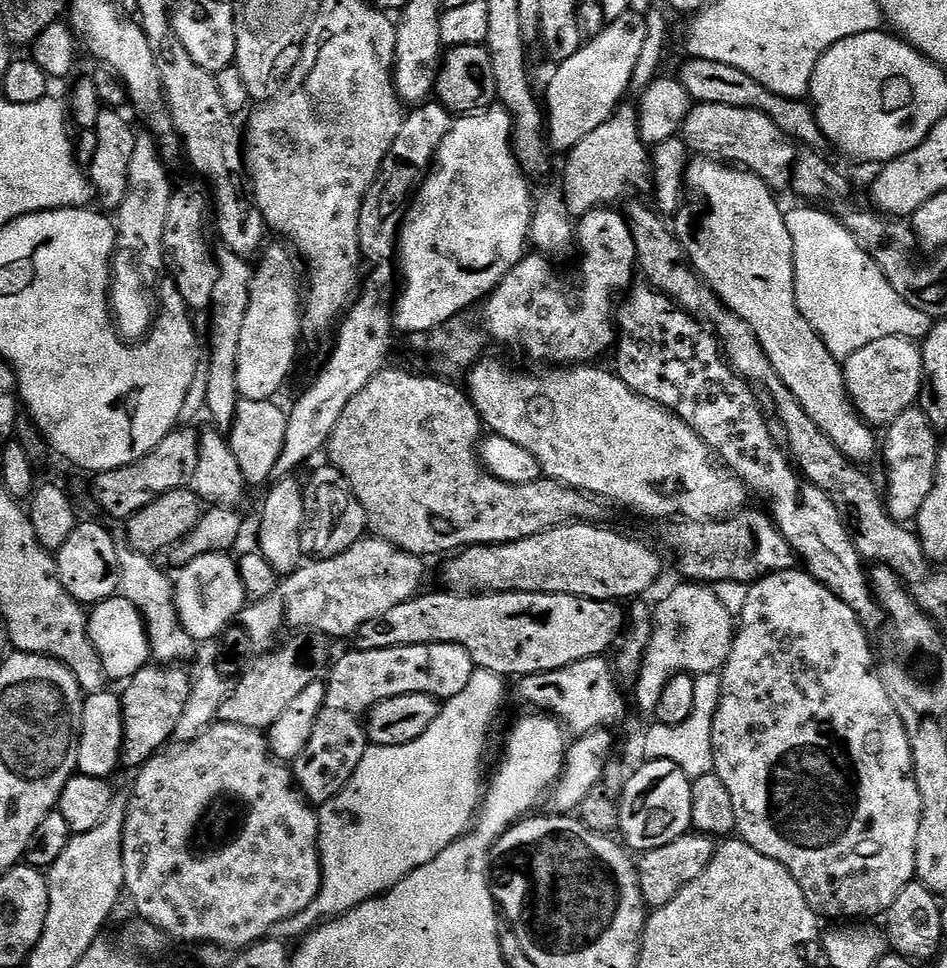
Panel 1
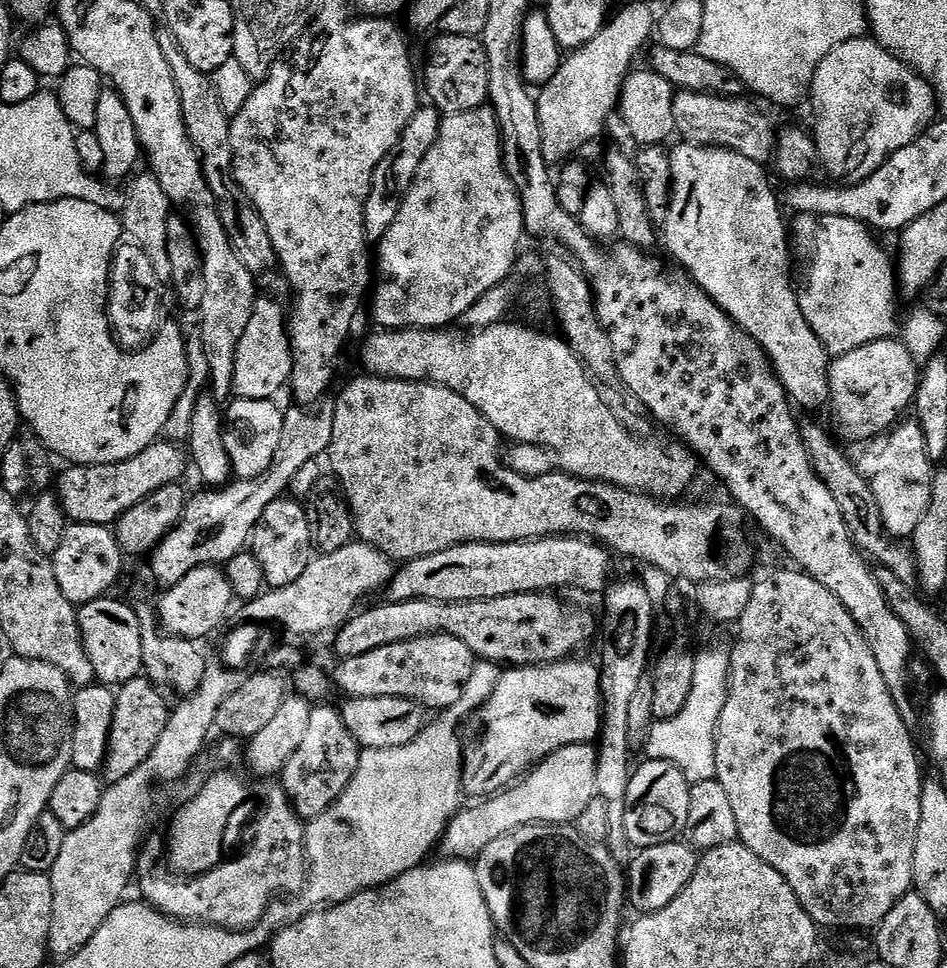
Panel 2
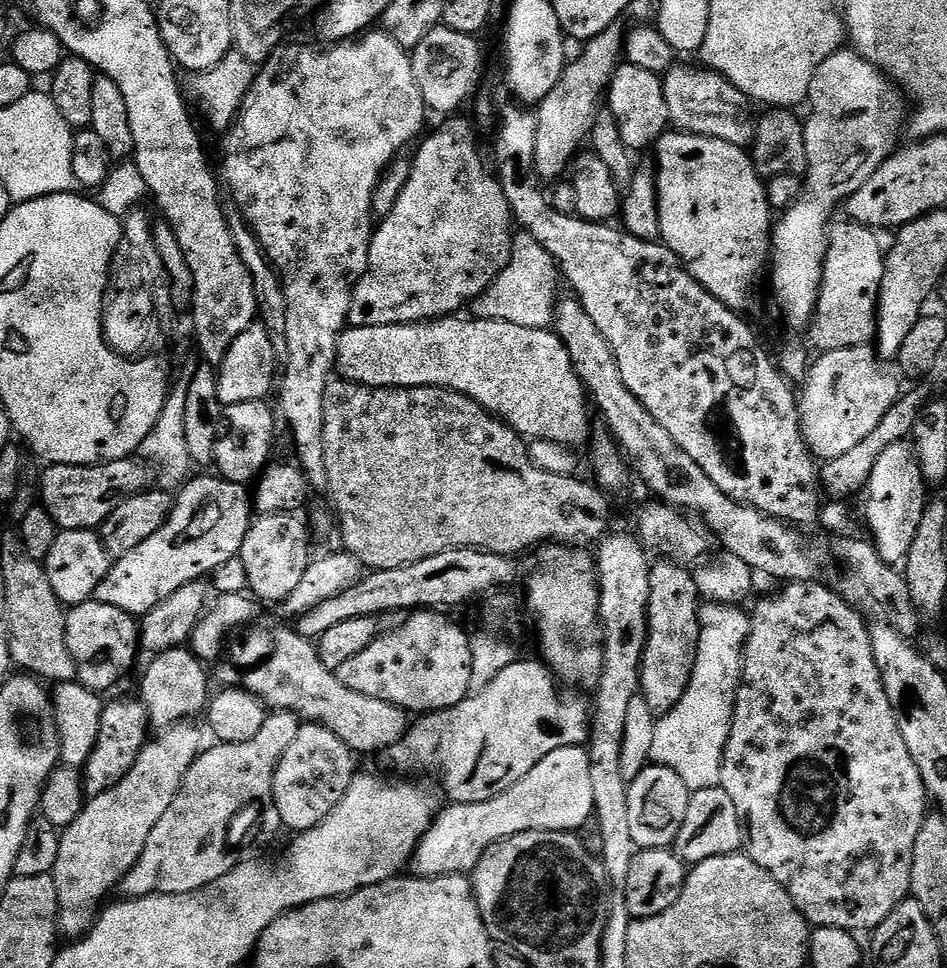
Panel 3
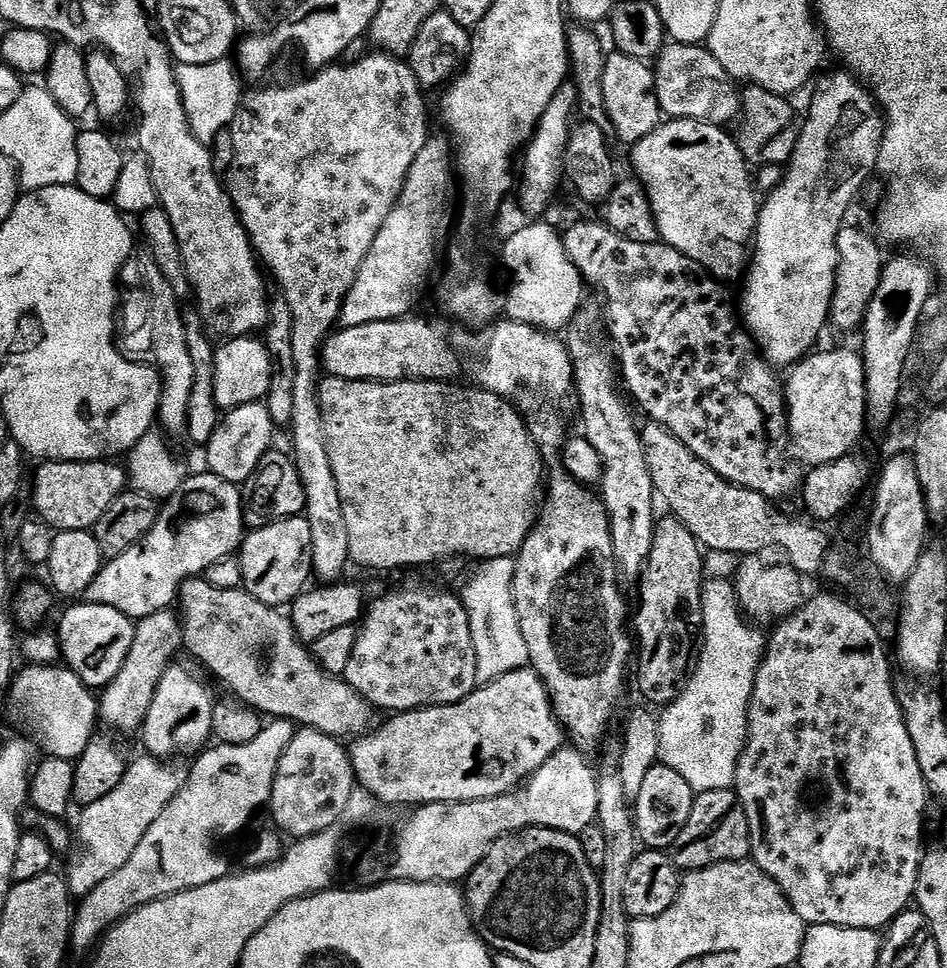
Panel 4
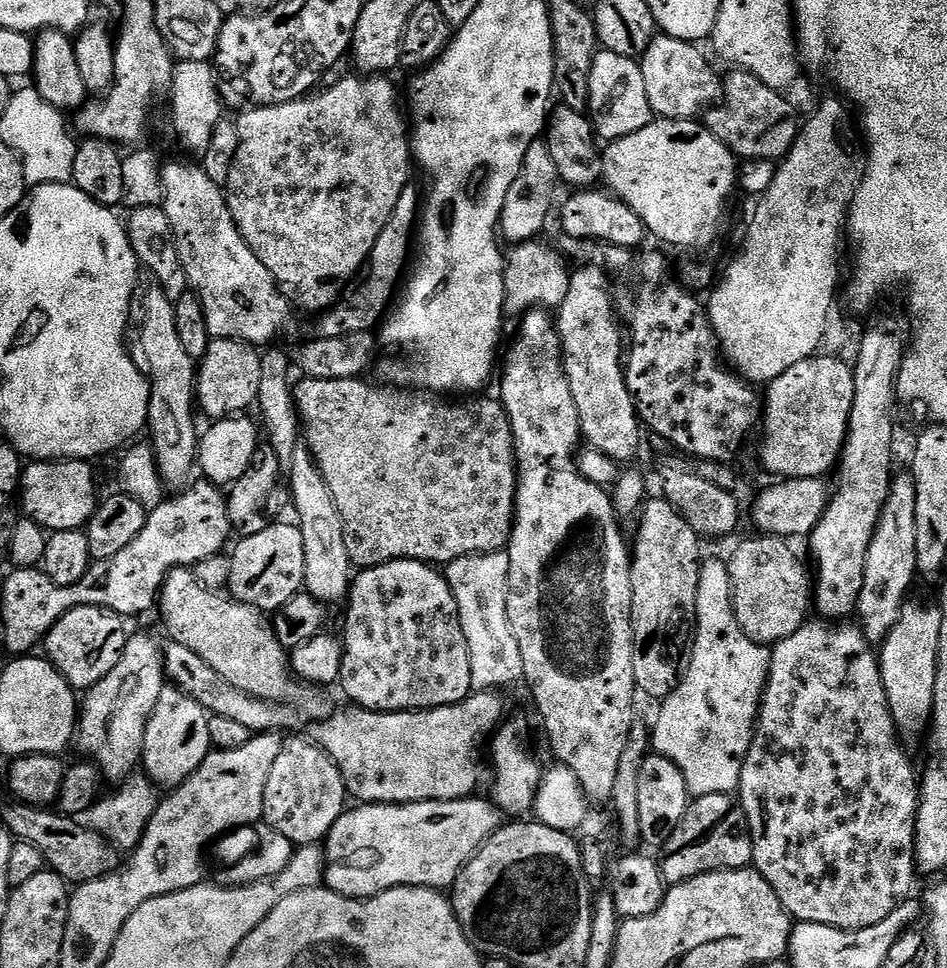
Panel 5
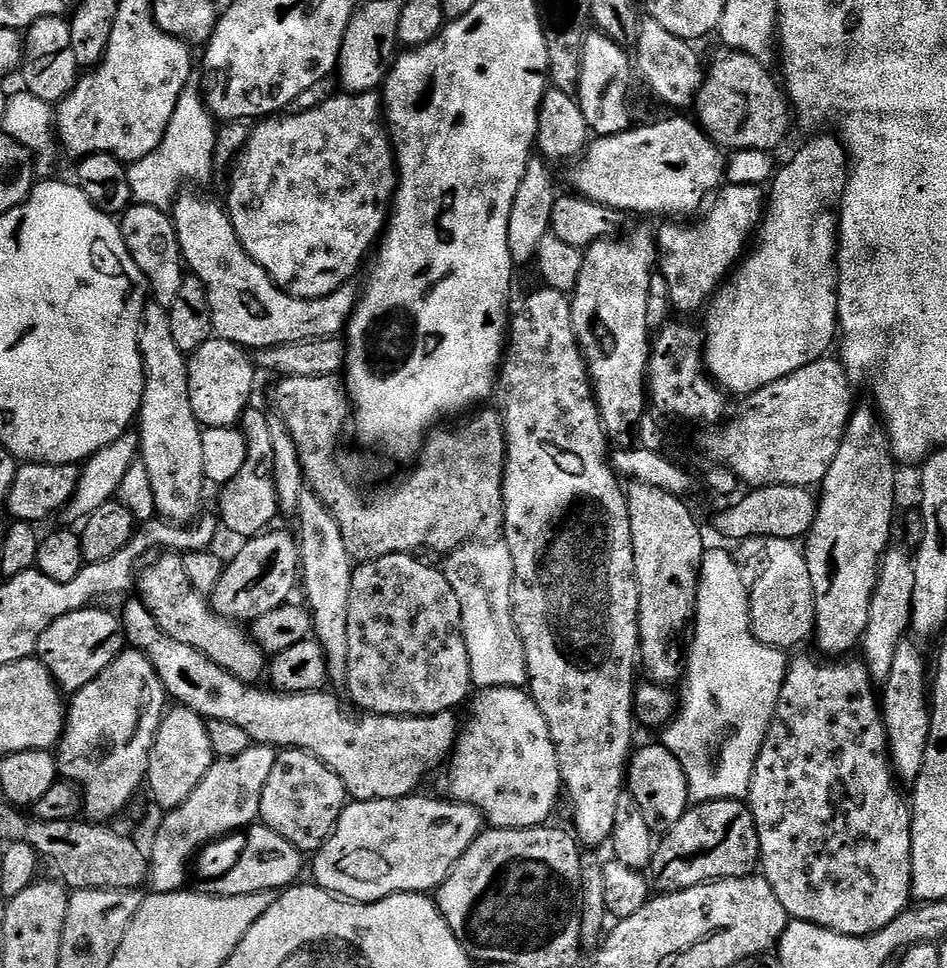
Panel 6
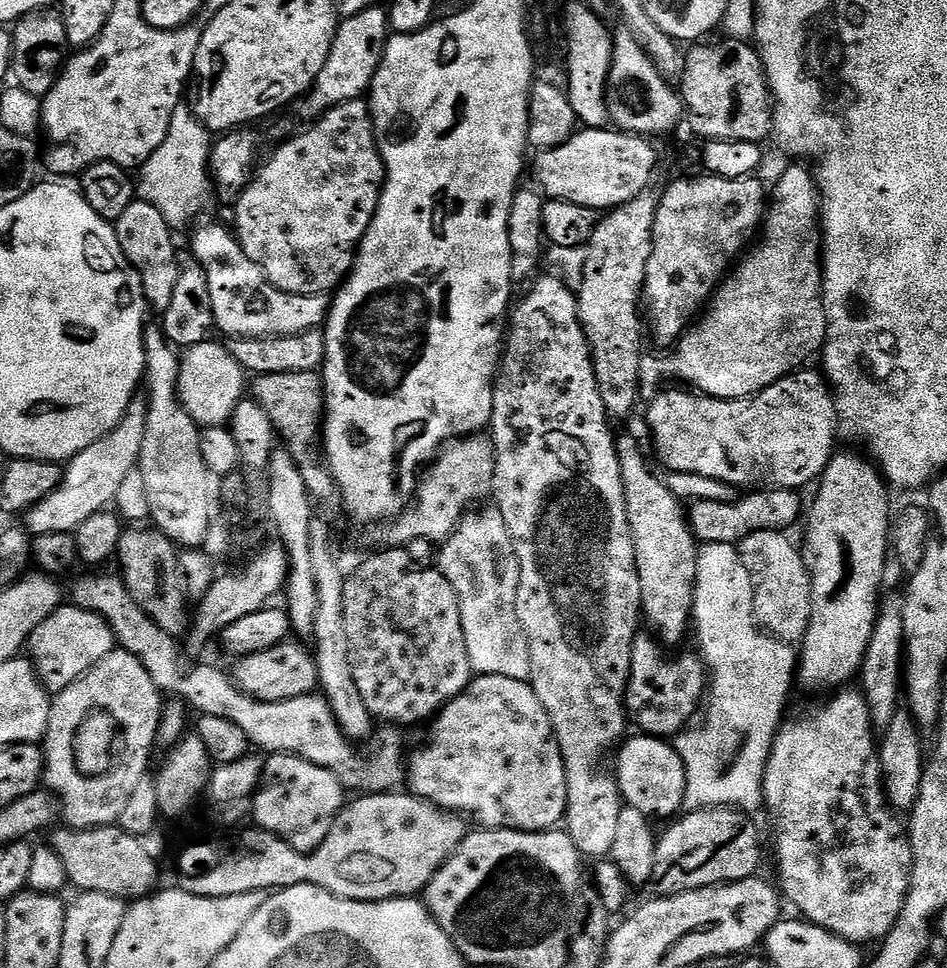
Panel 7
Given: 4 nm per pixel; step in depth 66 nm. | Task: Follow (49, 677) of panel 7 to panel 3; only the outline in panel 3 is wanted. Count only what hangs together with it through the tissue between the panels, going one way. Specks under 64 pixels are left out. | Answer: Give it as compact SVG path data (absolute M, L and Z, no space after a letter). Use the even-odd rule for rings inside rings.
M94 598L87 604L77 604L67 613L64 625L64 643L68 646L71 663L76 663L75 679L91 692L104 694L107 688L112 688L132 668L138 653L138 624L129 612L118 610L114 606L99 604Z

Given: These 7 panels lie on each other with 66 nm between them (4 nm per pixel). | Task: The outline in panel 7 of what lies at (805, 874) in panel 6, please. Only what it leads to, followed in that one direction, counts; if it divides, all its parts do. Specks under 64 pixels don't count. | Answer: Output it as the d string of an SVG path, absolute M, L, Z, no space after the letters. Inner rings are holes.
M840 690L832 696L817 712L809 716L800 716L797 720L785 719L776 734L776 741L772 744L772 754L768 759L768 766L764 771L764 804L776 811L776 856L780 859L780 884L782 896L801 912L799 915L810 924L816 924L836 936L857 946L864 944L875 945L883 941L885 936L898 922L900 912L908 897L908 888L912 885L912 841L909 829L899 820L897 813L888 802L888 793L884 787L884 767L880 764L880 749L878 736L874 731L872 710L863 691L848 692Z

